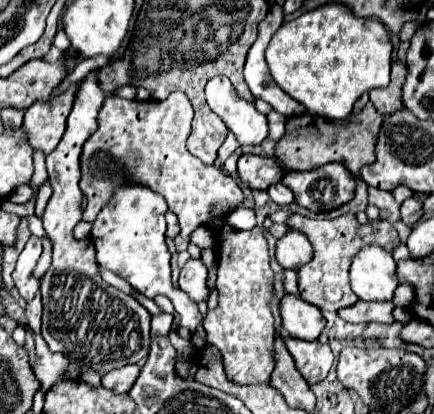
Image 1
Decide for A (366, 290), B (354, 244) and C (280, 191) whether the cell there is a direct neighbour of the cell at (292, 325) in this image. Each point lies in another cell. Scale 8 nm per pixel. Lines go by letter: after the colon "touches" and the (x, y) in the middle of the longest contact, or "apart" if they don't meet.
A: apart
B: touches (310, 303)
C: apart

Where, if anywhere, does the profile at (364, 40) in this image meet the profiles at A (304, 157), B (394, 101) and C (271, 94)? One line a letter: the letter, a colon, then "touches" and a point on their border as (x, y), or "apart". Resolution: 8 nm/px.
A: touches (328, 118)
B: touches (388, 82)
C: touches (273, 78)

